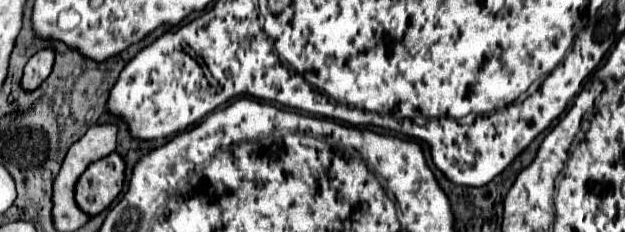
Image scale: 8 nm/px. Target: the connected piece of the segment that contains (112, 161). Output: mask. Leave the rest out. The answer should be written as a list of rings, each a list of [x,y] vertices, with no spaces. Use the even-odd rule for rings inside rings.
[[[117,153],[93,161],[75,183],[75,203],[85,215],[101,213],[121,191],[125,163]]]

